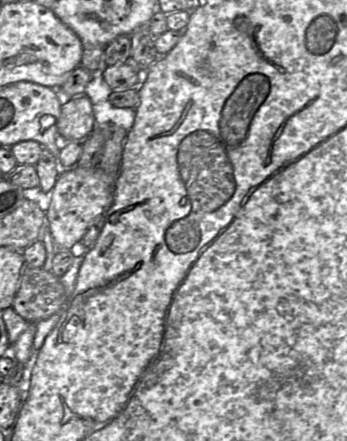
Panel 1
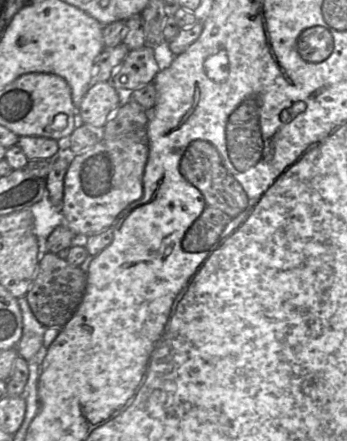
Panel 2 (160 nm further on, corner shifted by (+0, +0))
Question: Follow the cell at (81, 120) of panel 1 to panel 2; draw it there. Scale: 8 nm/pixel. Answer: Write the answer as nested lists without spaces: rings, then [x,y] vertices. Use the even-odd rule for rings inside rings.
[[[110,81],[95,83],[83,97],[77,110],[78,120],[103,129],[109,118],[121,106],[118,89]]]

